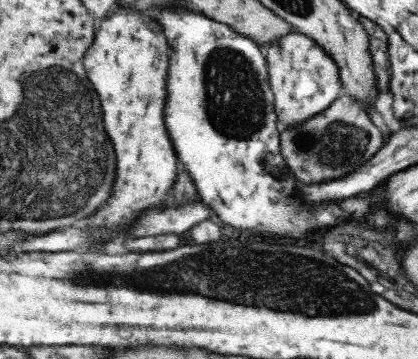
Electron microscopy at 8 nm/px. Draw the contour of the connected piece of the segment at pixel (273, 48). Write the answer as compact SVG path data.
M300 31L284 36L265 49L270 68L269 79L275 93L276 112L279 113L279 124L282 128L290 125L304 124L306 119L326 111L336 99L344 93L340 67L327 49L310 35Z

